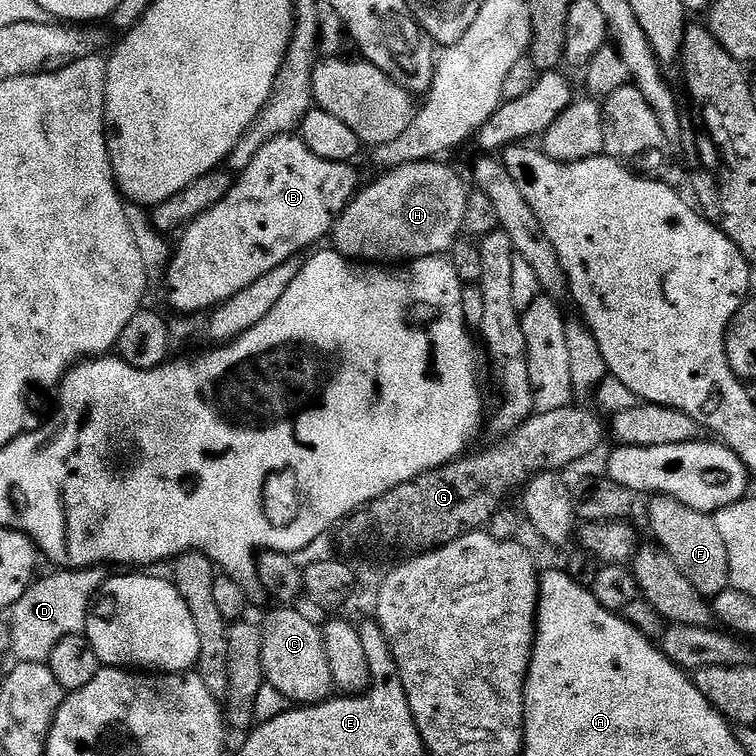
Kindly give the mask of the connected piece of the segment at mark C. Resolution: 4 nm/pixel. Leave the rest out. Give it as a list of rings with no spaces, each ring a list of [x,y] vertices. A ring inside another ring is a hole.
[[[276,606],[260,628],[262,634],[262,670],[267,684],[274,686],[296,706],[321,704],[333,695],[330,664],[326,662],[324,635],[292,606]]]

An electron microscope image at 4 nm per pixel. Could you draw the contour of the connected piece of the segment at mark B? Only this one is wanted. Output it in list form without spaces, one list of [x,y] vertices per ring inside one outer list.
[[[287,134],[287,135],[278,136],[266,142],[266,144],[262,146],[262,150],[258,150],[257,154],[254,155],[253,161],[250,162],[248,166],[246,166],[243,172],[239,173],[239,175],[235,177],[233,186],[231,190],[229,190],[228,193],[226,194],[226,198],[222,198],[222,202],[218,202],[218,206],[214,206],[210,210],[206,210],[206,214],[202,214],[196,220],[193,220],[191,224],[187,225],[187,227],[185,227],[183,231],[179,233],[179,236],[181,235],[180,241],[178,241],[177,244],[174,244],[174,251],[171,253],[170,259],[168,262],[168,267],[166,269],[166,277],[168,276],[168,304],[170,307],[173,308],[174,310],[173,313],[197,314],[196,312],[200,310],[204,310],[204,309],[205,311],[211,310],[215,308],[216,305],[223,304],[224,301],[230,299],[230,297],[233,296],[234,294],[238,294],[238,290],[246,290],[246,286],[250,286],[250,282],[254,282],[258,278],[262,278],[262,274],[270,274],[270,270],[274,270],[274,266],[282,266],[282,262],[286,262],[289,258],[291,258],[291,256],[300,256],[301,253],[303,253],[302,251],[303,248],[309,247],[308,249],[311,249],[313,246],[316,246],[316,245],[311,246],[311,244],[318,243],[319,240],[323,238],[323,236],[325,239],[325,237],[327,237],[329,233],[331,233],[332,225],[336,223],[337,216],[339,216],[340,213],[344,211],[344,207],[346,207],[346,205],[349,202],[351,202],[353,196],[356,195],[358,189],[361,187],[362,181],[360,181],[359,178],[356,177],[356,172],[354,169],[352,169],[352,167],[353,165],[351,163],[339,164],[338,162],[330,162],[326,158],[318,158],[318,154],[314,154],[313,152],[311,152],[311,150],[308,149],[306,145],[304,145],[303,139],[301,139],[301,137],[296,134]]]

